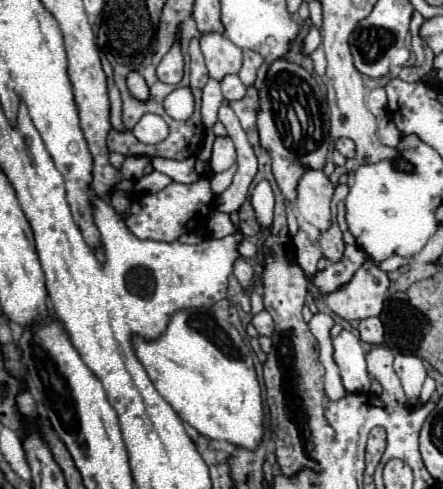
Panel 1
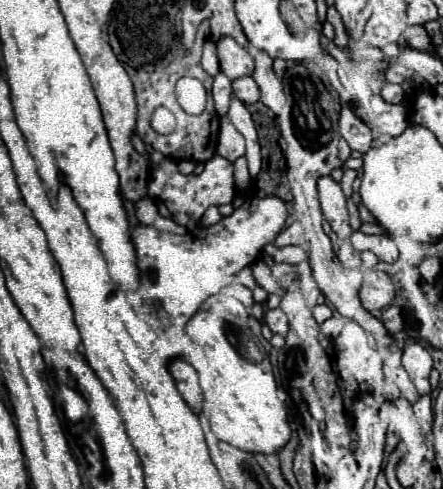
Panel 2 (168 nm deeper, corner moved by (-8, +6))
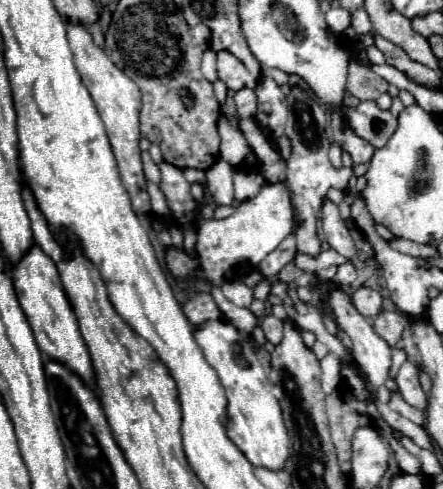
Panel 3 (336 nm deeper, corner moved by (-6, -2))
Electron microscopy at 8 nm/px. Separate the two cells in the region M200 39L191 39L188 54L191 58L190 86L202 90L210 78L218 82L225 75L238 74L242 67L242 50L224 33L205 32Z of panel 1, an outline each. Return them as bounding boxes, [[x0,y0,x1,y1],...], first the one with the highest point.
[[198,31,243,82],[188,38,210,90]]

